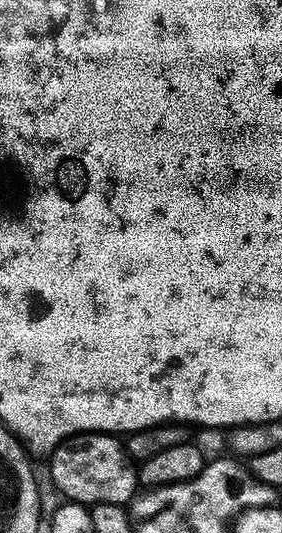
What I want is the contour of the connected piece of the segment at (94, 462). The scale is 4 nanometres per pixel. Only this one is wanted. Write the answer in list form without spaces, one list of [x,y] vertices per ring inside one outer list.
[[[87,431],[84,435],[71,435],[49,455],[48,463],[50,463],[50,479],[54,482],[55,489],[63,495],[61,497],[63,500],[71,503],[83,505],[121,503],[126,505],[134,498],[140,487],[135,460],[131,459],[126,452],[123,440],[110,433]]]

